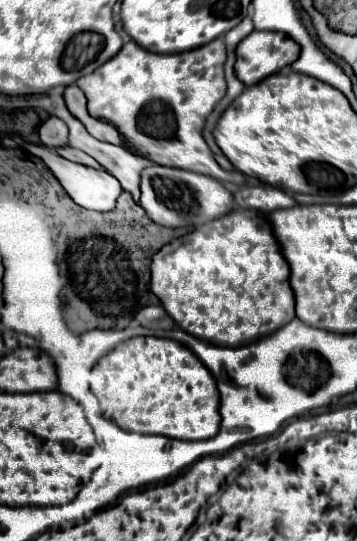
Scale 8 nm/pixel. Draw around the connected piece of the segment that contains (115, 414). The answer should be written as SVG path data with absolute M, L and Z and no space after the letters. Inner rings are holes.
M133 337L125 343L119 343L109 355L101 357L91 371L91 391L101 403L103 417L113 421L125 431L147 433L147 435L165 435L171 439L183 441L201 441L211 439L219 433L219 391L211 371L175 339L163 337Z

